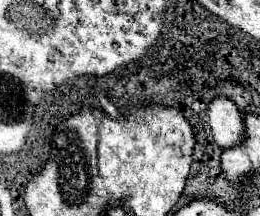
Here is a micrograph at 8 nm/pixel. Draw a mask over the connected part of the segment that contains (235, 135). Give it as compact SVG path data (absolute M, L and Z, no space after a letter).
M214 97L206 109L208 125L212 129L212 137L216 145L228 147L238 145L240 137L244 137L244 121L240 109L228 97Z

